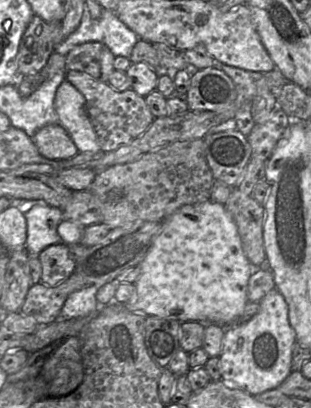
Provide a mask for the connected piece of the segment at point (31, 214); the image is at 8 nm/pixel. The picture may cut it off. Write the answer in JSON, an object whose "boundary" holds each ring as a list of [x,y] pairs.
{"boundary":[[[32,201],[18,205],[24,208],[27,222],[25,249],[30,256],[39,256],[48,246],[62,243],[57,228],[64,219],[63,210]]]}

